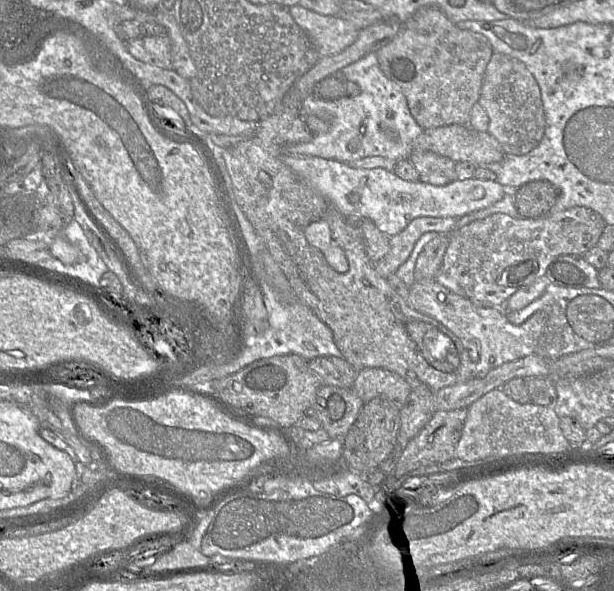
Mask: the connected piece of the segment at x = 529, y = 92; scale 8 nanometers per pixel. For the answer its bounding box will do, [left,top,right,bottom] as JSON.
[478,53,546,155]

